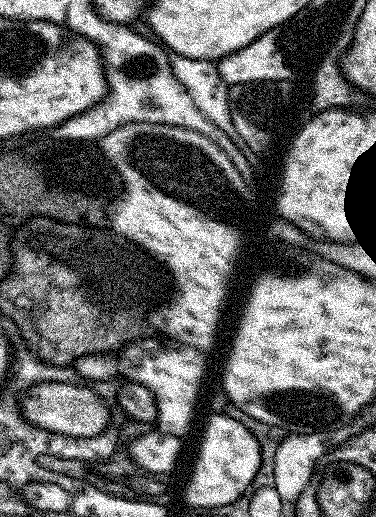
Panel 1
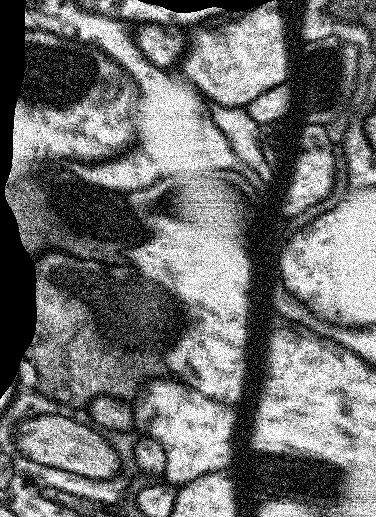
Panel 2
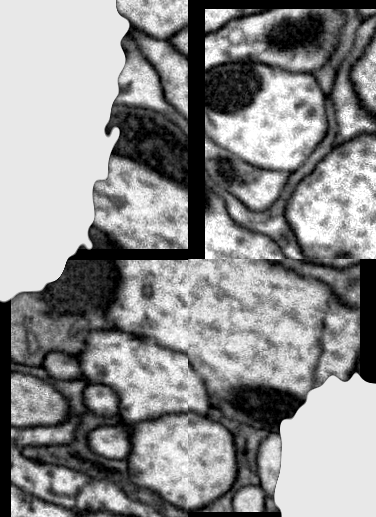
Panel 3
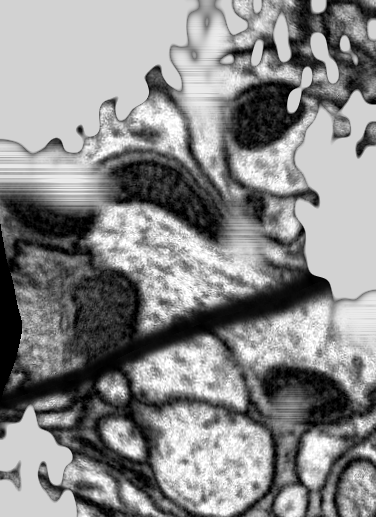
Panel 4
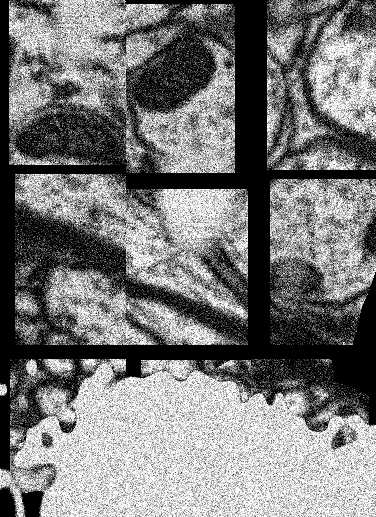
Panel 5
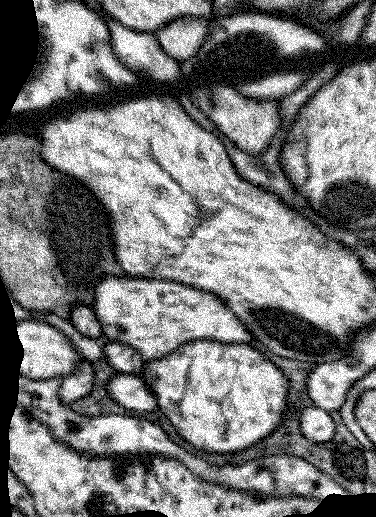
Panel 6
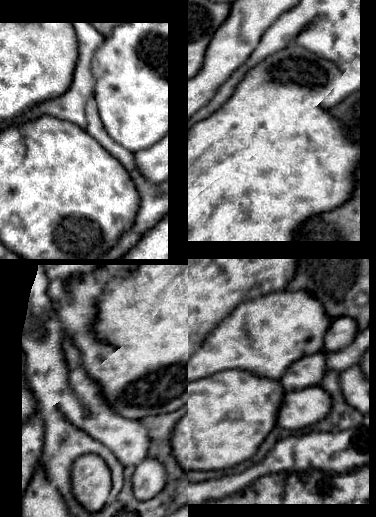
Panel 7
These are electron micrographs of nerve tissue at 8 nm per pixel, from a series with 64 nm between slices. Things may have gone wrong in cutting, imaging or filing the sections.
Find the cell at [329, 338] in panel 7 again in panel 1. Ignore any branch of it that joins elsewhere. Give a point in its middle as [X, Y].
[97, 366]

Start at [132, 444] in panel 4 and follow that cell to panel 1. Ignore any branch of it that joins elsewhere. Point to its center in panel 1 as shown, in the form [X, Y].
[158, 452]

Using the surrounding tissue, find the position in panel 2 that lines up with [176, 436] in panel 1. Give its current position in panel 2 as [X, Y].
[180, 483]

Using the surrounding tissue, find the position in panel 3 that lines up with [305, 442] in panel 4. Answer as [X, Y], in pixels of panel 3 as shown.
[258, 445]

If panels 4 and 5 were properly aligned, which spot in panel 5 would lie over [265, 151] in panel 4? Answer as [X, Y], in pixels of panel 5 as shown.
[174, 114]

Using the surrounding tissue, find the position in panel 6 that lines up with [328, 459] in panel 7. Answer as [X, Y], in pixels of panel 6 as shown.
[107, 443]

